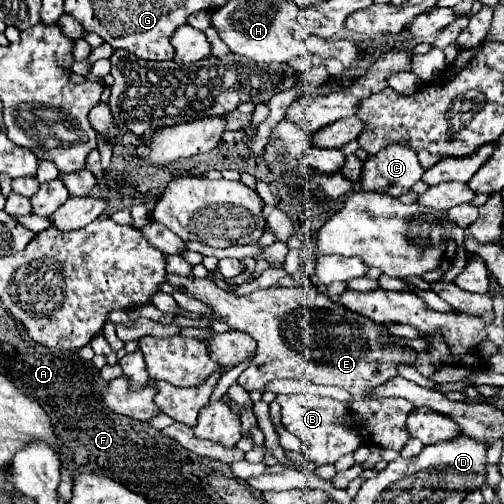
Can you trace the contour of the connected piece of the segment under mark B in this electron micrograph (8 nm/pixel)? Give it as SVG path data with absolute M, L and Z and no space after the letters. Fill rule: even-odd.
M278 394L276 402L282 408L284 428L292 432L296 438L300 438L300 442L304 444L304 454L316 466L322 466L328 462L334 464L340 456L352 454L358 446L364 444L364 440L352 428L348 428L342 418L336 416L336 410L340 406L336 406L332 398L322 398L314 394Z

